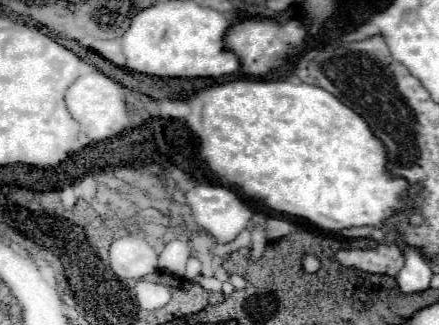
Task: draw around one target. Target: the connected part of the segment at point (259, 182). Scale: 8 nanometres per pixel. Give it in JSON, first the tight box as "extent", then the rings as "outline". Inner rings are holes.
{"extent":[185,80,413,232],"outline":[[[235,80],[235,82],[225,82],[225,84],[201,88],[199,92],[189,94],[185,100],[193,108],[193,112],[189,114],[189,120],[187,120],[187,128],[189,128],[191,136],[195,138],[195,142],[199,144],[197,154],[207,164],[207,168],[217,176],[219,184],[237,188],[245,198],[259,202],[273,212],[297,216],[297,218],[311,222],[313,226],[317,226],[321,230],[337,232],[337,230],[353,228],[353,226],[381,226],[383,220],[387,220],[393,212],[401,212],[407,206],[413,206],[413,200],[409,198],[409,192],[407,192],[409,184],[405,180],[391,178],[385,172],[385,162],[387,162],[385,146],[373,136],[367,122],[361,116],[357,116],[351,108],[347,108],[343,102],[339,102],[333,94],[329,94],[327,90],[323,90],[319,86],[309,86],[303,82],[285,82],[285,80],[283,82],[279,82],[279,80],[277,82],[271,82],[271,80]]]}

